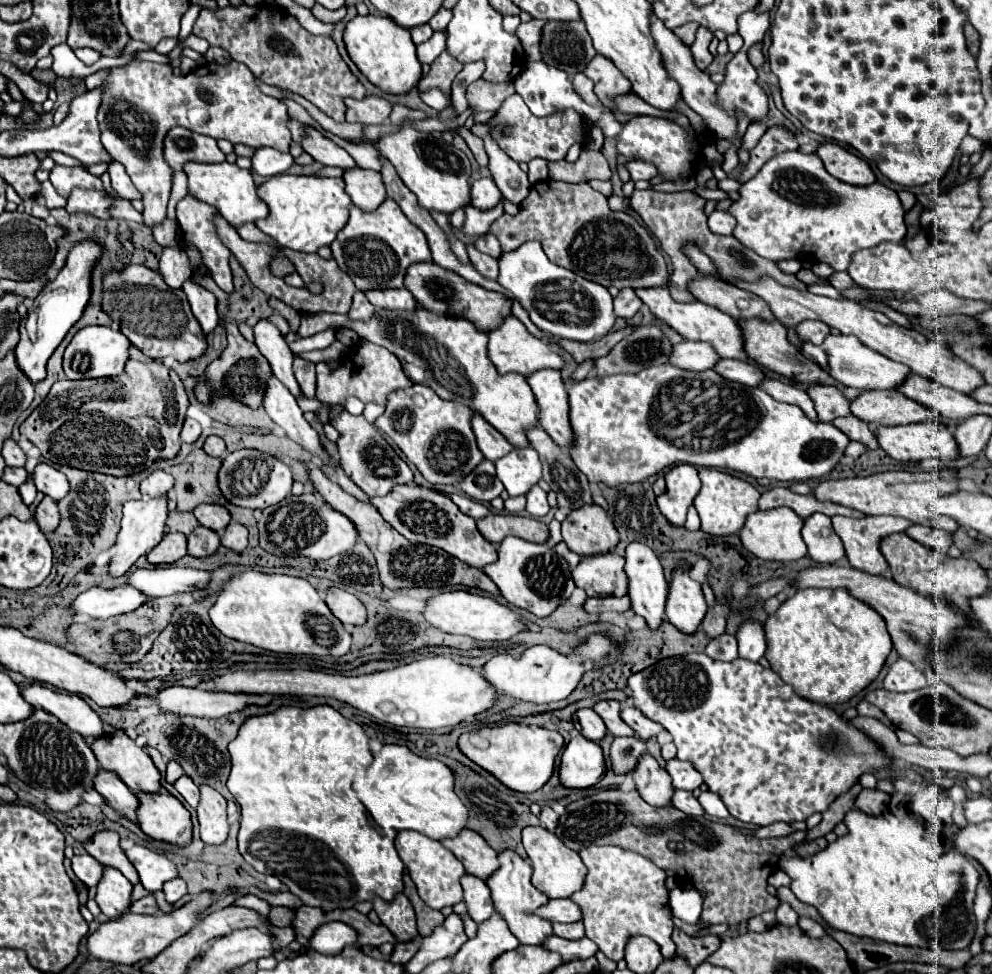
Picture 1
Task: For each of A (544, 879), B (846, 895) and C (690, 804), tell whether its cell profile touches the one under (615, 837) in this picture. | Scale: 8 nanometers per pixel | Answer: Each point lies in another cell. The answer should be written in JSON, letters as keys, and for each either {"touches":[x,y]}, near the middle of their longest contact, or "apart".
{"A":{"touches":[564,842]},"B":{"touches":[780,857]},"C":{"touches":[685,812]}}

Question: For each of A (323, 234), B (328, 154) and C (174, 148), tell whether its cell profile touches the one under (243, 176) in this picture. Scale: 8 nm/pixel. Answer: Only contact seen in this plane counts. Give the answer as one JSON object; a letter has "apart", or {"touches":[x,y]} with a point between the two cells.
{"A":{"touches":[265,203]},"B":"apart","C":{"touches":[198,162]}}

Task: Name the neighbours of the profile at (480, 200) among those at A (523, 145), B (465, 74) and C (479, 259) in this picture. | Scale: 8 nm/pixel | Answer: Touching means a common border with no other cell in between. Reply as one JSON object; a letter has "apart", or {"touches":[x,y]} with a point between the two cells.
{"A":"apart","B":"apart","C":"apart"}

